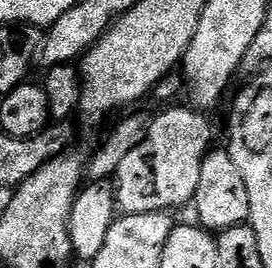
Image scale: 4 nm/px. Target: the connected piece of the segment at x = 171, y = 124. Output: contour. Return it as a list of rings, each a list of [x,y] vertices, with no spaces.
[[[169,106],[166,112],[161,112],[156,117],[152,117],[149,131],[145,134],[145,140],[139,142],[139,146],[135,146],[135,150],[131,150],[131,154],[127,154],[127,158],[123,158],[123,163],[119,165],[115,177],[115,195],[117,197],[117,207],[122,213],[134,216],[135,214],[143,214],[144,212],[169,212],[174,210],[173,208],[181,208],[184,204],[188,205],[193,199],[195,190],[199,190],[199,170],[203,166],[203,158],[205,153],[210,151],[211,145],[214,143],[213,140],[213,128],[209,125],[209,120],[204,111],[198,110],[192,106],[186,106],[186,108],[173,108],[177,106]]]

